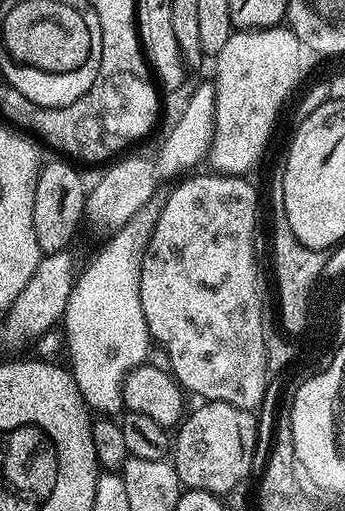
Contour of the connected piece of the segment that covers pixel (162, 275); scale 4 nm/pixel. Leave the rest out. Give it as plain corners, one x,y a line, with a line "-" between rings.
190,175
185,178
190,178
190,180
183,181
177,189
172,189
168,193
166,205
163,206
162,214
159,215
159,220
147,245
147,252
143,256
139,297
150,337
156,343
157,340
161,343
161,348
165,351
166,358
169,359
168,371
186,393
194,392
195,395
201,396
197,398
205,402
218,400
219,402
227,402
231,406
257,410
264,402
264,396
267,393
265,378
270,375
263,342
263,318
266,313
261,309
261,292
257,289
257,252
253,249
253,235
257,232
257,192
245,181
248,179
241,176
208,175

